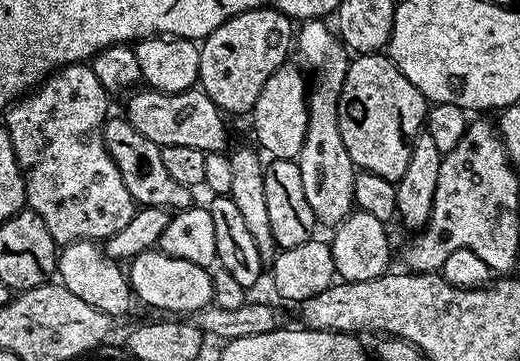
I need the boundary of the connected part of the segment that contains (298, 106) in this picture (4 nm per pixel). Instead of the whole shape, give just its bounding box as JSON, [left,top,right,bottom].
[253,62,309,160]

